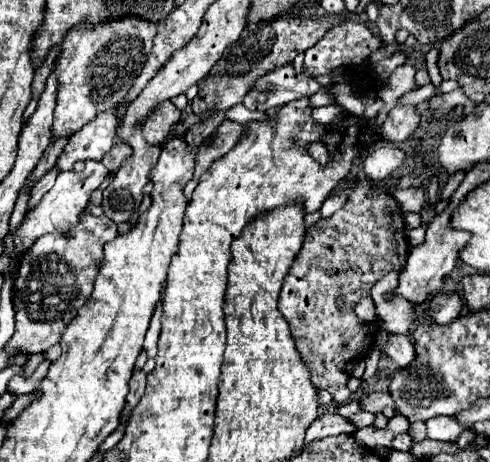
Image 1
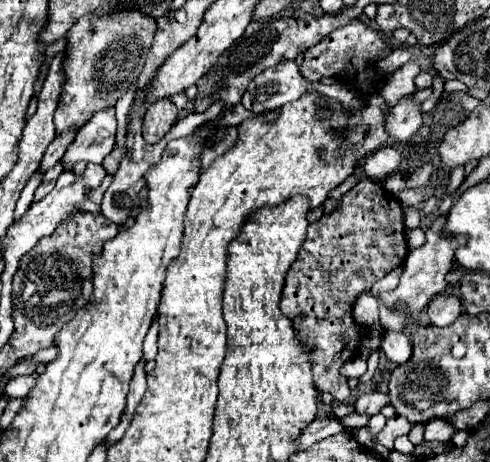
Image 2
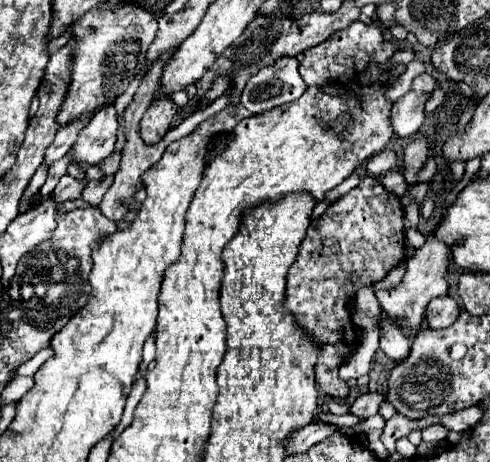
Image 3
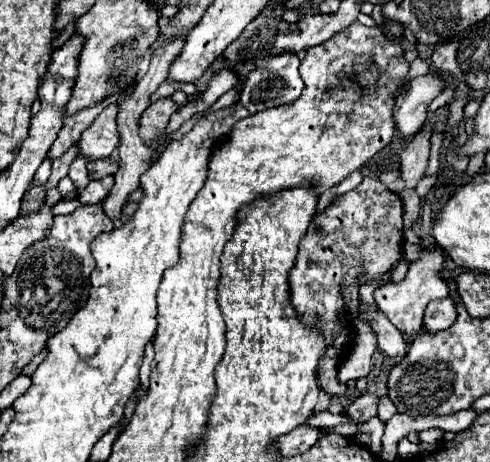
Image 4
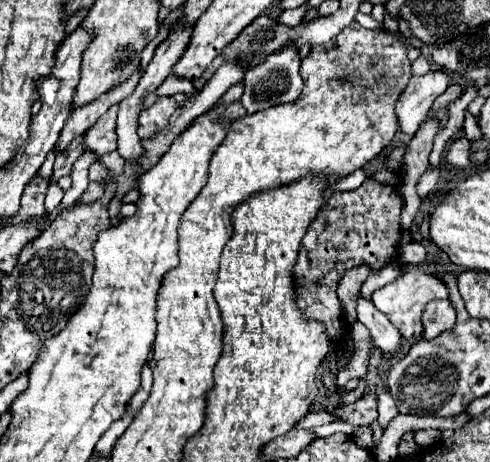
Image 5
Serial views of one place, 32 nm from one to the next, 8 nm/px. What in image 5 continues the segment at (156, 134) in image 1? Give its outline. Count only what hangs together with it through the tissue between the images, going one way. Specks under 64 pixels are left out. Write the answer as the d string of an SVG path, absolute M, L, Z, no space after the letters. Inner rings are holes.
M172 96L158 98L154 106L150 106L140 114L140 124L138 124L140 138L152 138L154 134L158 134L168 124L168 118L178 106L180 104Z

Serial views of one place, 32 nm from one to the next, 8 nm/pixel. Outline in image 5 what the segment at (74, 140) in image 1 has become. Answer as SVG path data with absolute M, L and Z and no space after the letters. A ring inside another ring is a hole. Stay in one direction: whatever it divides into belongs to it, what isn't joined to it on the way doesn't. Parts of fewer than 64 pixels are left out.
M112 106L100 120L88 128L86 132L86 142L84 146L94 150L98 156L110 154L116 150L116 112L118 106Z

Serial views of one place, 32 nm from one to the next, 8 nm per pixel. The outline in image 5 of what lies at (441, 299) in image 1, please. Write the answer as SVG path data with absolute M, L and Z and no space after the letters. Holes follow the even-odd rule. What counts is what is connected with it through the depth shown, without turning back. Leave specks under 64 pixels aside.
M432 300L426 310L422 312L422 326L424 326L424 340L432 340L446 332L456 322L456 312L448 300Z

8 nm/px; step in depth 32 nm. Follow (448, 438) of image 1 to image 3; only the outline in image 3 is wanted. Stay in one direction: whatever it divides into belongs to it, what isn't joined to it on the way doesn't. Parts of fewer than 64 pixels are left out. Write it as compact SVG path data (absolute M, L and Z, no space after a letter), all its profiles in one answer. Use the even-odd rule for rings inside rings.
M430 426L430 428L422 430L422 440L424 442L444 442L446 434L448 434L448 430L444 426Z

